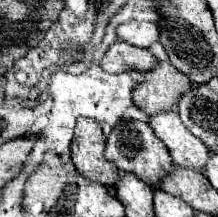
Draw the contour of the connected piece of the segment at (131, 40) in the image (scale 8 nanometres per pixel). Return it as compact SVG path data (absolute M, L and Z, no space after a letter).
M124 22L116 28L116 34L120 40L138 48L148 48L160 36L154 22Z

